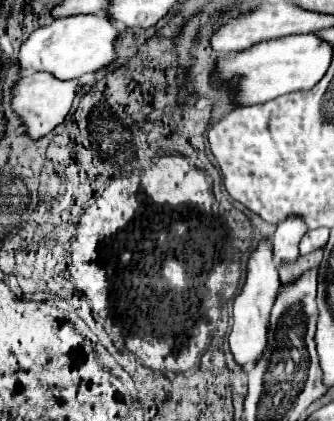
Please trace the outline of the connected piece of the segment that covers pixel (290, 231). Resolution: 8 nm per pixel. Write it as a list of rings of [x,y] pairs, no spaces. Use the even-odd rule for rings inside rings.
[[[285,218],[277,224],[273,238],[273,254],[277,260],[295,260],[299,256],[299,238],[307,232],[307,226],[299,218]]]

